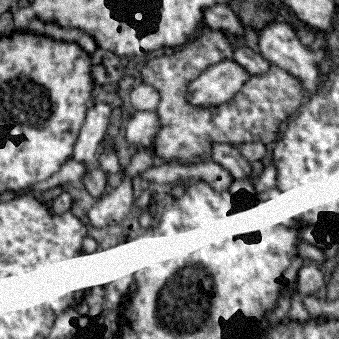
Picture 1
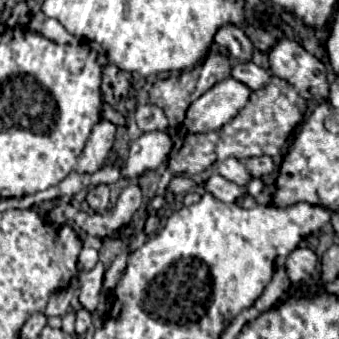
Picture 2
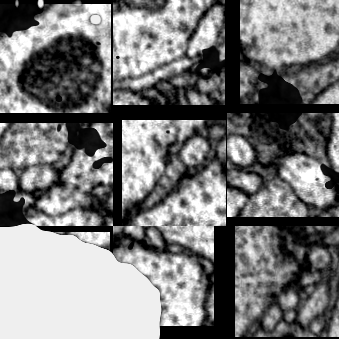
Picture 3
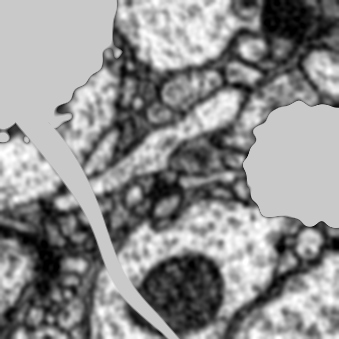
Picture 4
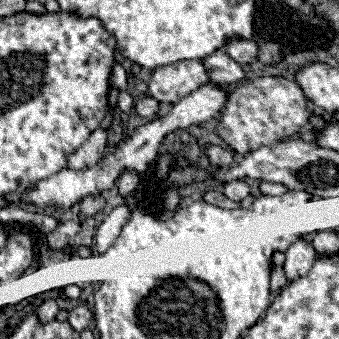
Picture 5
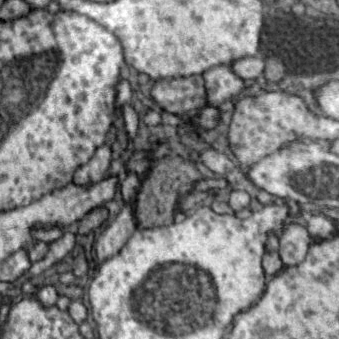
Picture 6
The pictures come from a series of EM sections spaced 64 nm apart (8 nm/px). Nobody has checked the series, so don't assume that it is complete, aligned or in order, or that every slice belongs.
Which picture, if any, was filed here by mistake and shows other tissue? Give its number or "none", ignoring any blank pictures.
none

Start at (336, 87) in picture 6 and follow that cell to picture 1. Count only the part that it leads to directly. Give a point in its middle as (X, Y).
(277, 43)

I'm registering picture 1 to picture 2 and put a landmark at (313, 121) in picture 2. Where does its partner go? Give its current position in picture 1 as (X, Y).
(310, 112)

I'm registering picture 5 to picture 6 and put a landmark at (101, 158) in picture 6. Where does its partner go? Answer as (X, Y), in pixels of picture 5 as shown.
(96, 145)

